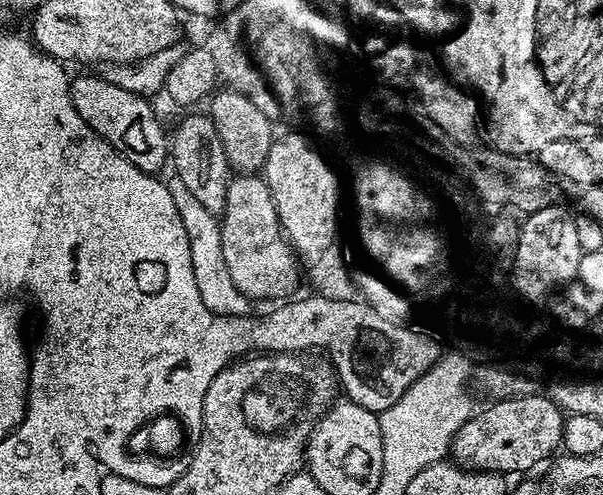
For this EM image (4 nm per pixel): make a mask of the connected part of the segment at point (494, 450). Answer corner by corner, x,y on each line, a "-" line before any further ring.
534,395
499,399
483,416
471,418
454,439
453,463
475,472
511,474
526,472
541,460
549,461
553,452
562,448
564,413
549,395

